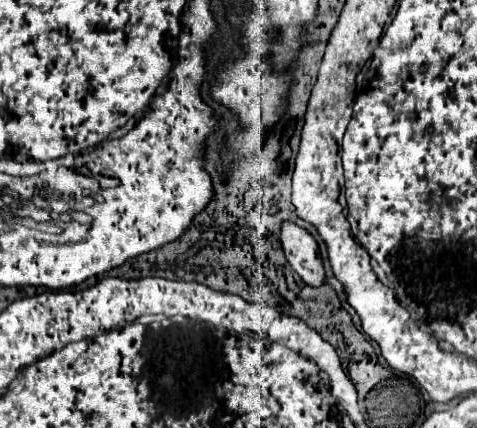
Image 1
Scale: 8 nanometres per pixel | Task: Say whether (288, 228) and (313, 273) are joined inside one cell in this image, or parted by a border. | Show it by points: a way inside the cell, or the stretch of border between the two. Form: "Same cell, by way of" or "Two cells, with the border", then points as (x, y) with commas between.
Same cell, by way of (303, 249), (318, 273)

